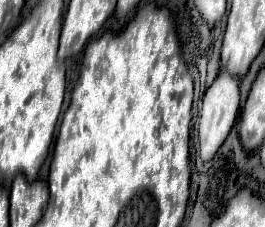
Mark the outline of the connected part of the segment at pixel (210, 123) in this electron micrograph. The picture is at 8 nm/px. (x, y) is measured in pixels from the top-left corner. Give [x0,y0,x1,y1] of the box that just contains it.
[200,74,238,162]

